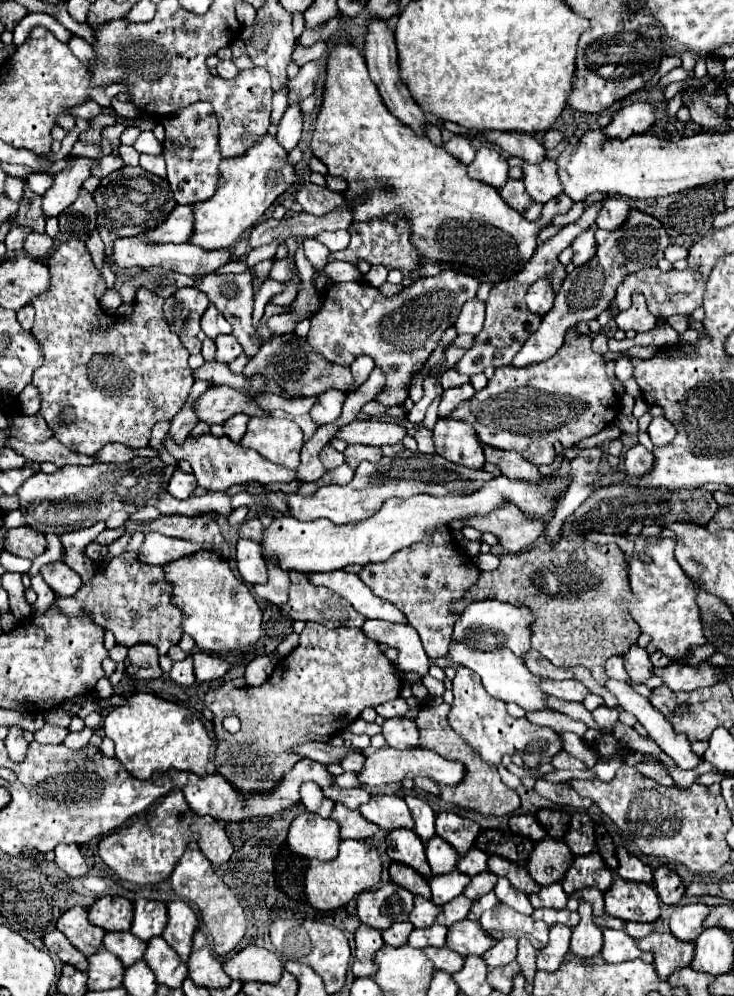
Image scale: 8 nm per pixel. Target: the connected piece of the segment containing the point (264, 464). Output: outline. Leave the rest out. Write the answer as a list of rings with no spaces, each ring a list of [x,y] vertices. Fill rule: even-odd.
[[[169,433],[163,439],[163,447],[175,457],[175,459],[185,459],[193,467],[193,475],[197,477],[199,485],[209,489],[209,491],[225,491],[233,485],[241,485],[247,481],[257,481],[257,483],[291,483],[295,479],[295,471],[279,467],[275,463],[269,463],[263,459],[259,453],[253,449],[239,447],[237,443],[229,441],[229,437],[213,437],[213,435],[199,435],[191,437],[187,435],[185,443],[175,443],[175,439],[169,439]]]

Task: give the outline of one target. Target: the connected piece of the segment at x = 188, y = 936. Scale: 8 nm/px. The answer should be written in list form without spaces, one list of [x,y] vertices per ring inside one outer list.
[[[173,901],[167,905],[167,927],[163,931],[163,939],[167,941],[169,947],[175,949],[181,961],[187,961],[191,953],[191,943],[193,943],[193,933],[197,929],[197,915],[193,909],[183,903],[183,901]]]

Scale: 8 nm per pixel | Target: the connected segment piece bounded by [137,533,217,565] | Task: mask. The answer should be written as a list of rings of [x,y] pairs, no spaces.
[[[145,533],[145,541],[137,553],[137,559],[141,559],[141,563],[149,563],[149,565],[165,565],[169,561],[179,559],[181,555],[191,555],[199,549],[217,553],[217,549],[213,545],[197,545],[191,541],[165,537],[161,533]]]

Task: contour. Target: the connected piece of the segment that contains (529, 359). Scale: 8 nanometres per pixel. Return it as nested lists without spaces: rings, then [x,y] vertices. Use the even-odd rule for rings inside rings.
[[[631,211],[627,223],[619,231],[597,229],[595,239],[599,245],[597,255],[583,267],[575,267],[573,273],[565,277],[565,281],[555,297],[553,309],[543,317],[541,327],[527,339],[523,349],[517,353],[517,357],[511,363],[513,367],[525,367],[525,365],[539,363],[539,361],[545,361],[551,355],[555,355],[559,349],[559,341],[563,341],[565,331],[571,325],[597,319],[599,313],[605,311],[609,307],[609,303],[613,301],[615,289],[621,285],[621,281],[633,271],[657,265],[657,261],[663,259],[663,249],[671,243],[665,227],[655,217],[645,215],[641,211]]]

